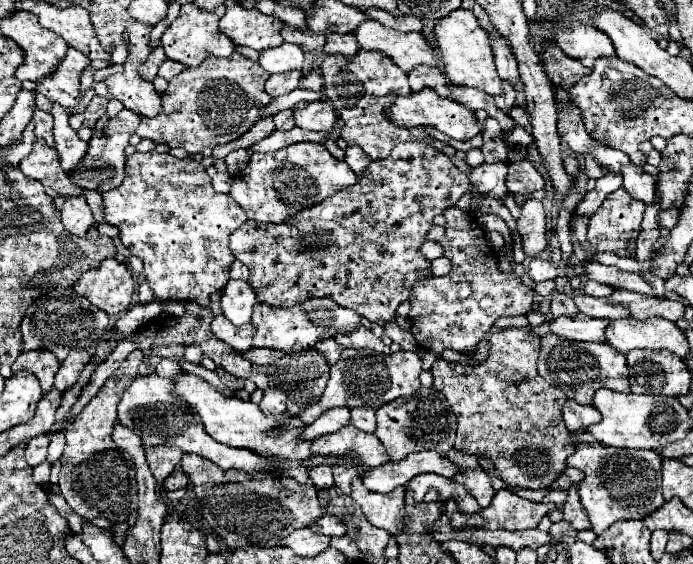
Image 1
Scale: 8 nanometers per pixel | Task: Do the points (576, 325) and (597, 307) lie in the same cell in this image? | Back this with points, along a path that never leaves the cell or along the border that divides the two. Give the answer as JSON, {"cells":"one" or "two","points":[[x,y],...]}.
{"cells":"two","points":[[577,313],[584,316],[589,316],[590,318],[604,319],[610,322]]}

